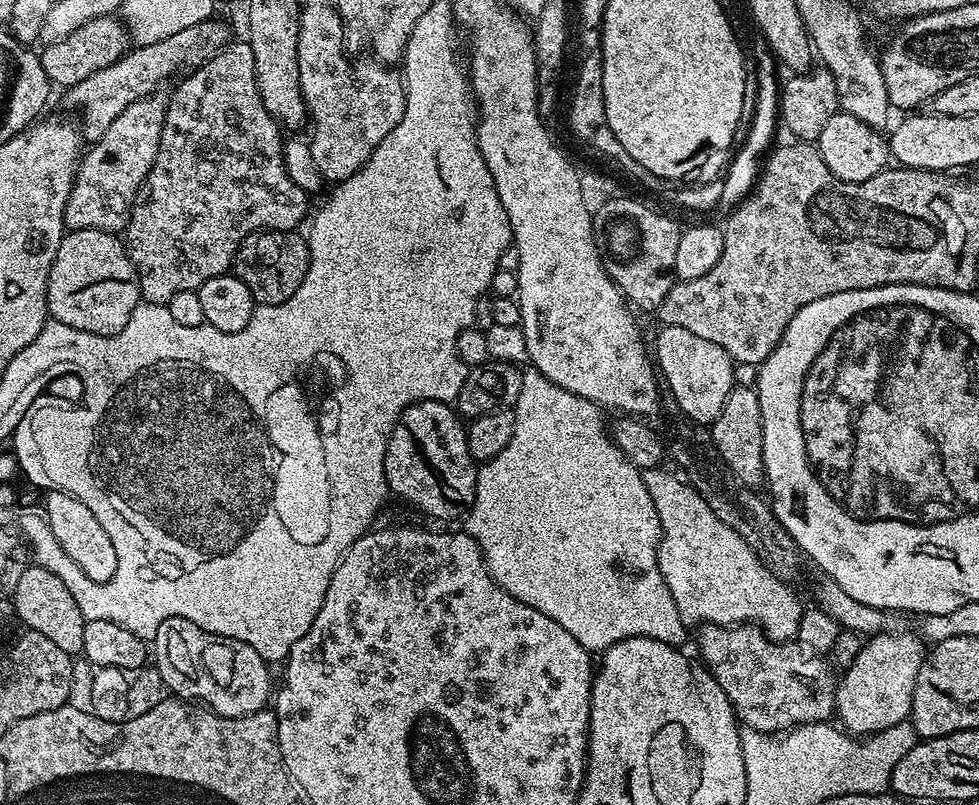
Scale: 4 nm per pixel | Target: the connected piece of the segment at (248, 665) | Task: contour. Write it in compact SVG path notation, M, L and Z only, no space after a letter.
M181 616L166 618L166 622L158 626L154 641L154 667L160 672L165 689L173 697L189 702L199 702L220 716L234 717L254 714L269 703L274 692L272 676L268 673L269 661L261 658L258 650L254 650L254 646L246 646L246 642L238 642L208 632L202 626Z

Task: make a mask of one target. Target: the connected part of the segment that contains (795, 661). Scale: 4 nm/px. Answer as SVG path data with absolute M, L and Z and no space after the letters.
M752 622L739 626L705 624L699 632L699 659L718 686L726 690L741 725L783 734L799 724L833 719L838 680L819 655L809 654L792 642L770 640L763 628Z

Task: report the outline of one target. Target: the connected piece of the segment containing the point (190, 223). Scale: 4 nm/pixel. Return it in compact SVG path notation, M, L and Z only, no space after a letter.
M229 42L225 44L221 52L215 56L209 56L199 68L189 71L183 77L180 89L168 96L168 109L164 115L164 129L160 139L158 158L150 170L150 174L144 180L144 185L136 192L136 199L132 205L132 217L128 219L126 229L126 247L128 256L133 262L134 270L140 279L140 295L149 304L167 305L174 294L182 294L182 290L197 291L210 278L223 276L233 267L236 251L243 244L251 232L271 230L274 232L290 232L299 229L305 223L308 212L309 193L302 191L294 182L290 182L290 174L286 174L284 165L284 140L281 125L266 110L262 98L258 94L258 82L254 70L254 50L246 42Z

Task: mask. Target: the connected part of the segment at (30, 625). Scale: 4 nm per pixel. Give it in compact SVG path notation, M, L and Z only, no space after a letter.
M29 566L22 578L18 578L18 586L10 594L10 603L15 619L20 619L27 631L43 634L70 654L82 653L84 615L78 610L78 602L74 602L74 594L66 590L66 582L62 582L58 574L50 574L50 570L39 566Z

